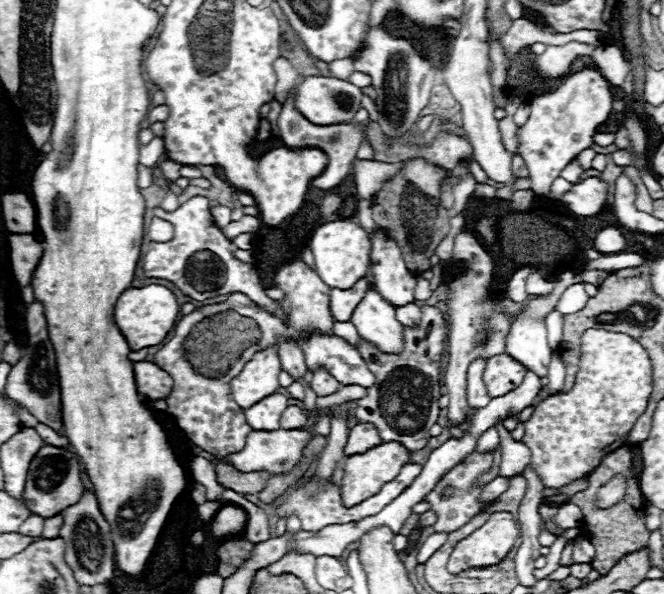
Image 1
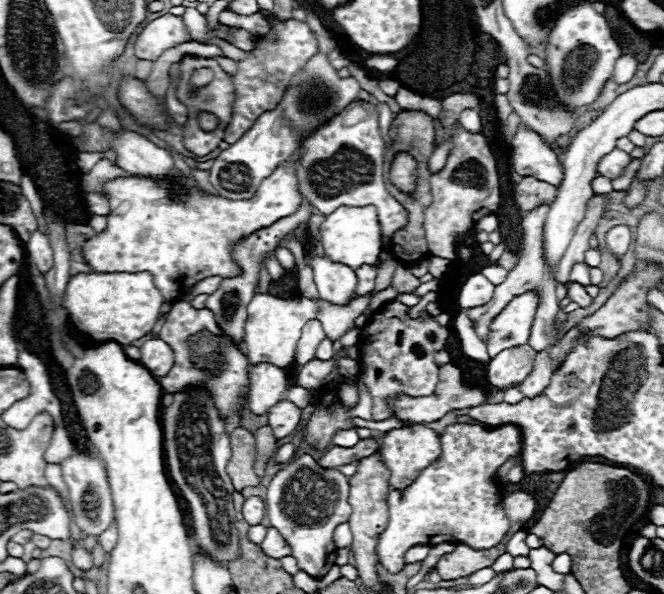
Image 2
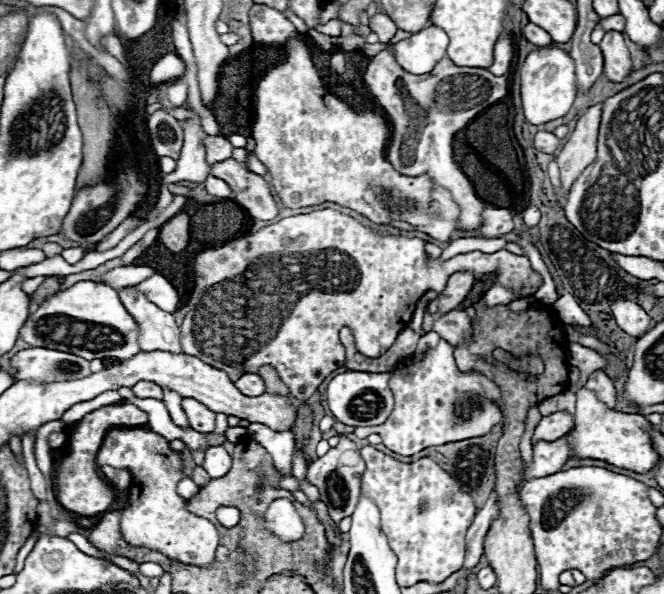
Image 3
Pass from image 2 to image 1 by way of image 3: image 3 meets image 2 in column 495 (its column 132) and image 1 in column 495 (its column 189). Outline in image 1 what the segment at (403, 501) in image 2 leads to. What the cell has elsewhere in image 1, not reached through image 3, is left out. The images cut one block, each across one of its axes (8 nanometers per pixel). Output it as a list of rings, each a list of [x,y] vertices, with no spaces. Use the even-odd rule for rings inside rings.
[[[492,512],[484,526],[460,540],[448,558],[448,572],[486,568],[502,562],[518,538],[518,522],[510,512]]]

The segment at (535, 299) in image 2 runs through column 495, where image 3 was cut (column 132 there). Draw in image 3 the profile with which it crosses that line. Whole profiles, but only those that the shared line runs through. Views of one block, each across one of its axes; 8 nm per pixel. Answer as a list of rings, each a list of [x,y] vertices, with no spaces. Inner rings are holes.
[[[78,282],[40,302],[40,308],[28,316],[20,328],[20,338],[36,348],[56,348],[72,352],[84,360],[118,358],[126,360],[140,352],[138,324],[120,304],[118,292],[100,282]]]

